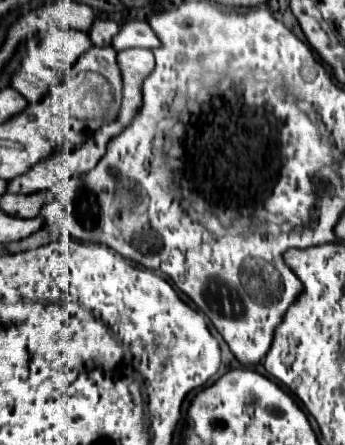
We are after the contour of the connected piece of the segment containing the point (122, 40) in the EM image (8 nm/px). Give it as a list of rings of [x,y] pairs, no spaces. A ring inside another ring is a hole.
[[[126,22],[120,26],[120,34],[112,42],[114,50],[126,50],[126,48],[148,48],[154,50],[160,46],[160,40],[150,30],[148,22]]]

